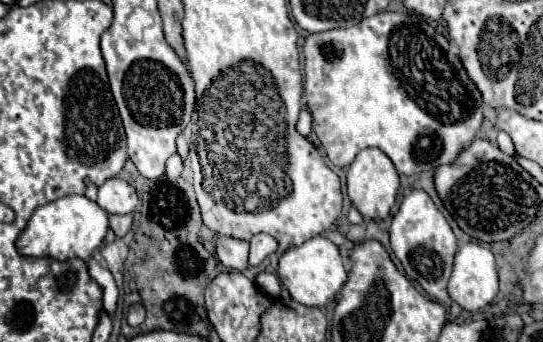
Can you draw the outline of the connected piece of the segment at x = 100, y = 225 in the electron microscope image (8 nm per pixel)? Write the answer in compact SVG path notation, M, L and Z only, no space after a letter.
M68 194L48 202L32 214L26 230L20 234L16 246L24 256L50 256L56 260L82 258L86 260L104 240L108 232L108 212L84 194Z

